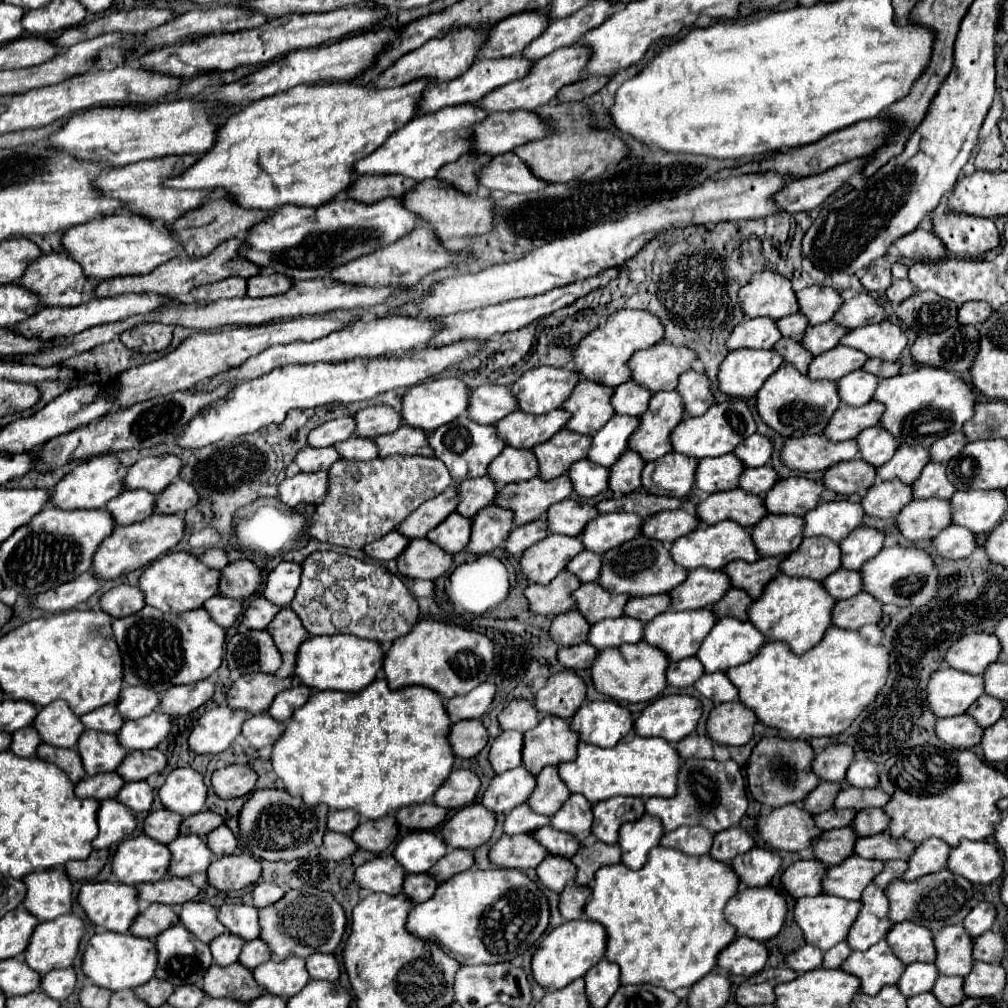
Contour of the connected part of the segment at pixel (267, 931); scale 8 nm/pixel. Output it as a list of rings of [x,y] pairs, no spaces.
[[[319,888],[289,890],[275,904],[259,910],[259,938],[269,946],[271,956],[277,956],[279,960],[285,960],[289,956],[307,958],[315,952],[333,954],[343,938],[345,924],[347,918],[339,902],[329,892],[323,892]]]

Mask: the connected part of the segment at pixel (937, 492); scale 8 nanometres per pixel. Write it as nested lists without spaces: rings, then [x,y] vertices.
[[[929,462],[919,478],[911,484],[913,488],[913,498],[915,500],[927,500],[927,498],[939,498],[939,500],[949,500],[951,494],[955,492],[953,484],[945,476],[945,466]]]

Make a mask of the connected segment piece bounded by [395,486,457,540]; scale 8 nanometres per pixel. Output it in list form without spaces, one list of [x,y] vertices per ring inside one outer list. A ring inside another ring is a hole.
[[[449,486],[443,494],[427,500],[415,512],[411,512],[411,516],[407,516],[407,520],[403,520],[403,524],[399,524],[395,532],[403,534],[409,540],[423,538],[429,530],[441,524],[455,510],[455,506],[457,506],[457,494],[455,488]]]

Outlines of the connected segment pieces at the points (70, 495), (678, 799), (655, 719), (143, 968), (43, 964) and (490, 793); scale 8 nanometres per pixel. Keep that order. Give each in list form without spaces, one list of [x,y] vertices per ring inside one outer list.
[[[105,454],[105,456],[95,456],[87,462],[81,462],[77,468],[73,468],[67,476],[63,476],[55,488],[51,490],[49,502],[55,508],[61,510],[89,510],[89,508],[103,508],[107,500],[123,492],[123,468],[117,462],[115,456]]]
[[[685,760],[679,768],[677,794],[673,798],[649,798],[645,802],[645,814],[655,816],[663,824],[663,832],[671,832],[679,826],[703,826],[711,834],[733,828],[739,824],[747,810],[745,782],[737,762],[733,760]]]
[[[685,694],[661,696],[647,704],[633,724],[637,736],[657,736],[677,744],[689,736],[701,718],[699,700]]]
[[[97,932],[87,942],[83,956],[81,956],[81,970],[83,974],[97,986],[107,988],[111,992],[115,990],[133,990],[155,974],[155,940],[151,938],[137,938],[129,932],[117,934],[117,932]]]
[[[73,914],[37,924],[25,948],[25,964],[39,974],[47,974],[55,968],[69,968],[77,956],[83,934],[85,924]]]
[[[517,766],[503,774],[497,774],[489,788],[485,790],[481,804],[489,812],[511,812],[511,808],[523,804],[535,788],[535,776],[525,770],[525,766]]]

